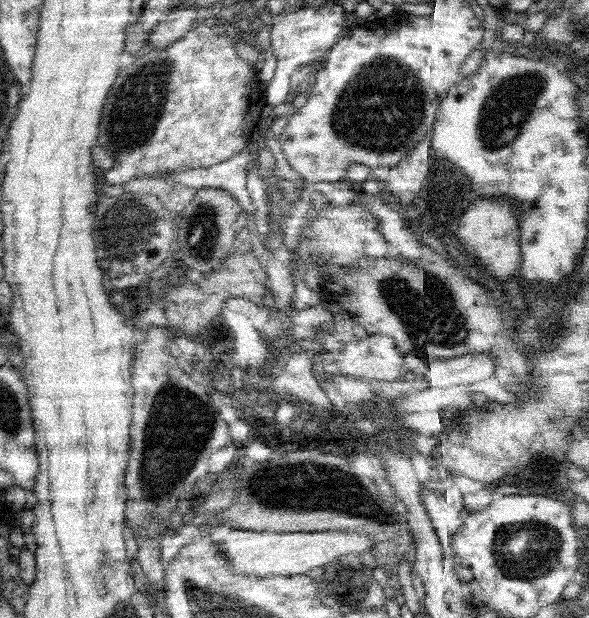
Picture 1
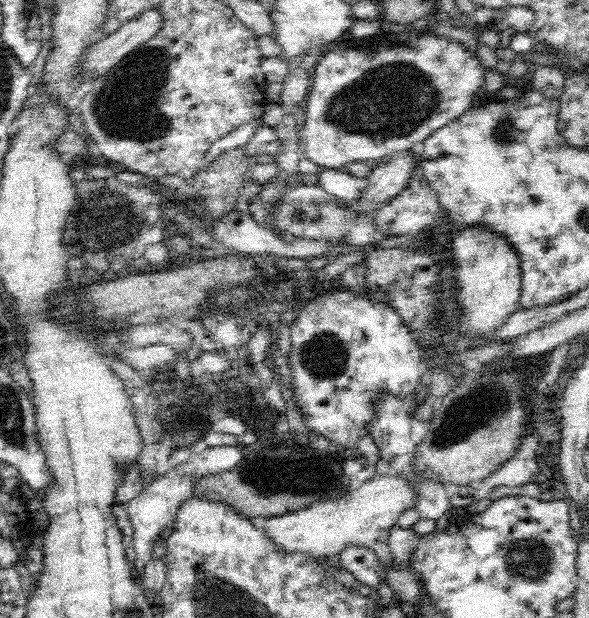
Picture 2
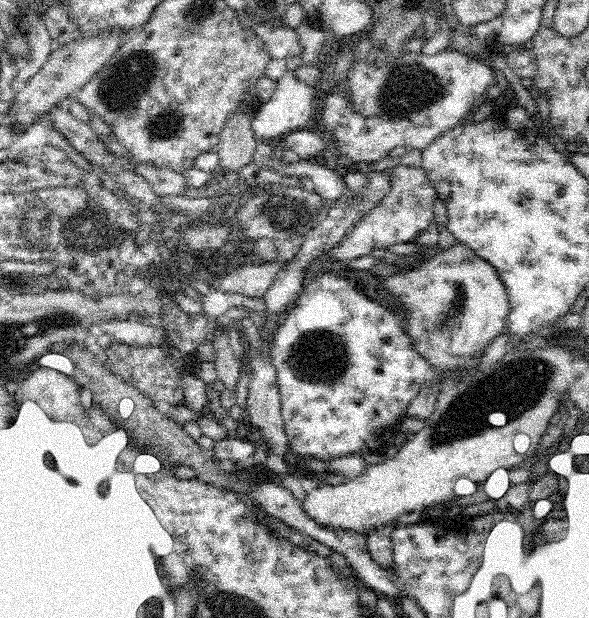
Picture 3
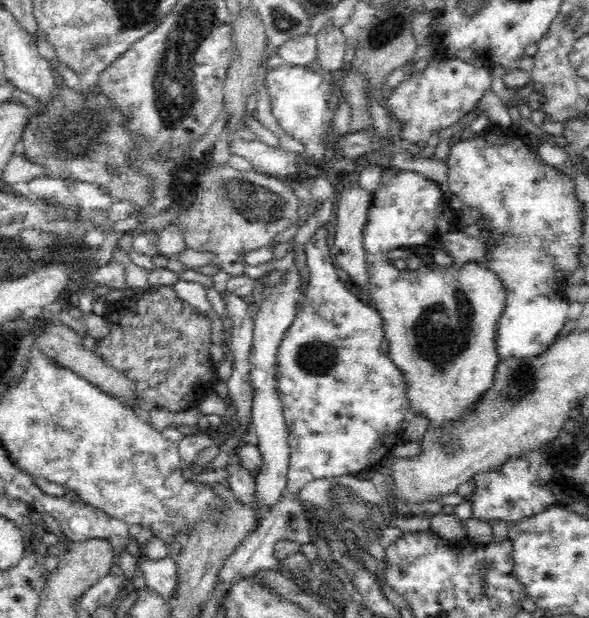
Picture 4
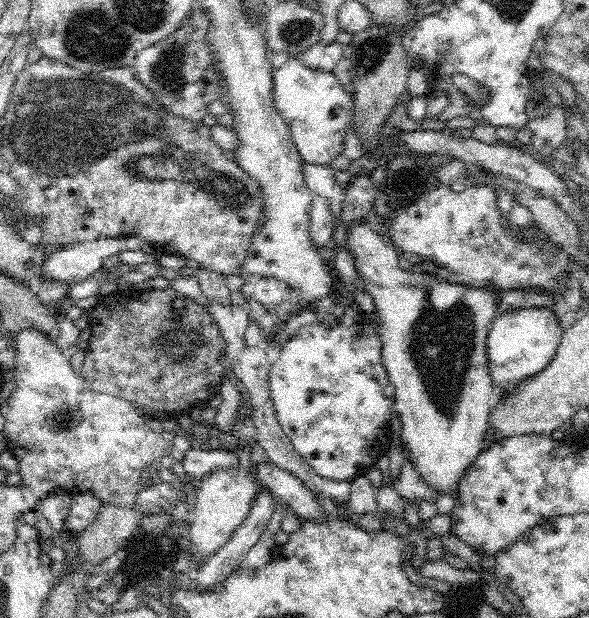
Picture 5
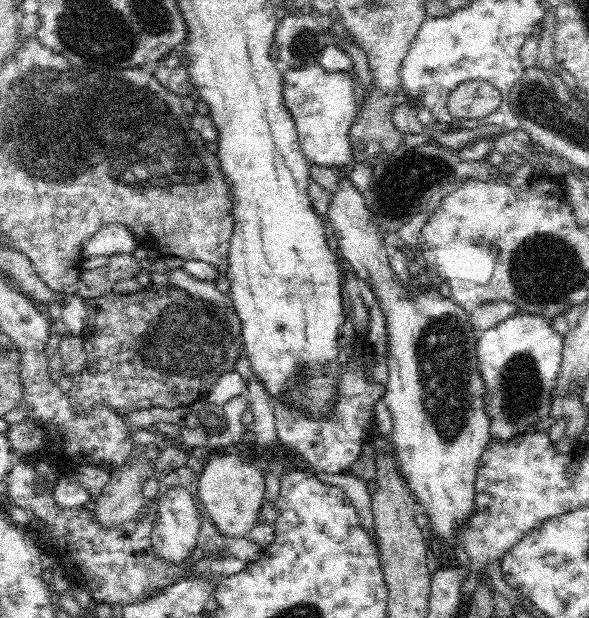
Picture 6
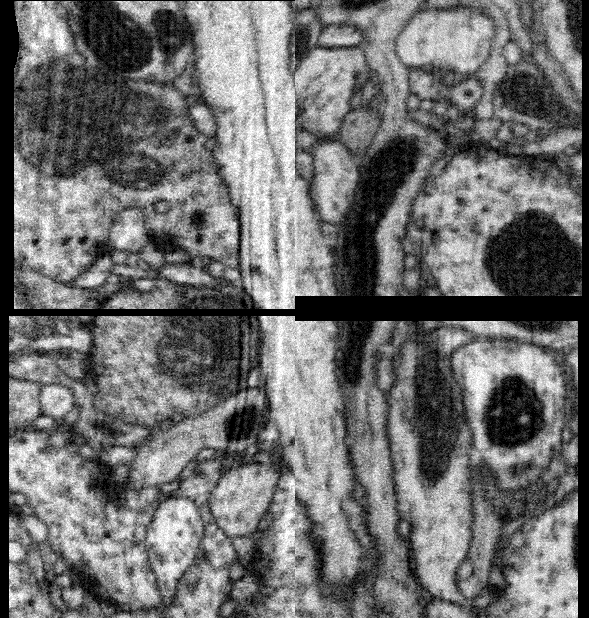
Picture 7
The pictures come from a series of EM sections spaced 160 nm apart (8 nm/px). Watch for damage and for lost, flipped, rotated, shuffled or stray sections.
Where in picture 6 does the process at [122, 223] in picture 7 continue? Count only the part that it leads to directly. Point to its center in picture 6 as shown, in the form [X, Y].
[113, 239]

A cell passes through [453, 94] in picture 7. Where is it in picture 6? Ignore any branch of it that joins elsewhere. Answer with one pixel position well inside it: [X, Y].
[482, 42]

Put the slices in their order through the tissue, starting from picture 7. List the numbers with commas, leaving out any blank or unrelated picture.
7, 6, 5, 4, 3, 2, 1

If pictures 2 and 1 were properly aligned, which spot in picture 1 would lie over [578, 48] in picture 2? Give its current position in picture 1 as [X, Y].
[571, 40]

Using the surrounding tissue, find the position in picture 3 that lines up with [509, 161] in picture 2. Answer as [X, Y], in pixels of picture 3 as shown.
[498, 166]

